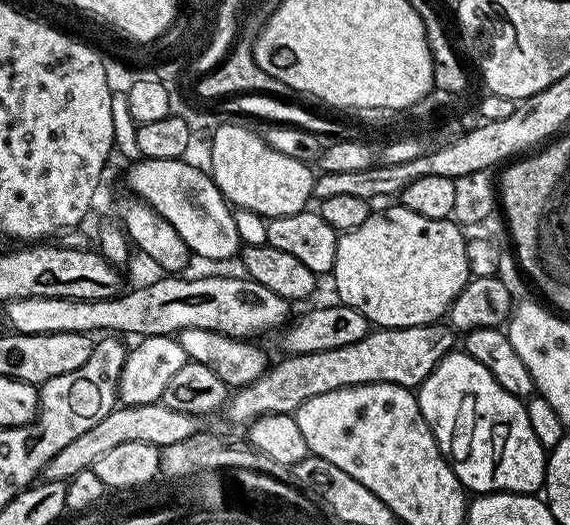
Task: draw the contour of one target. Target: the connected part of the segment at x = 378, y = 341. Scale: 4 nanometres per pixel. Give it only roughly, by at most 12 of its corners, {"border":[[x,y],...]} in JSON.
{"border":[[376,327],[353,346],[284,355],[230,393],[231,424],[294,414],[362,384],[418,389],[457,333]]}

